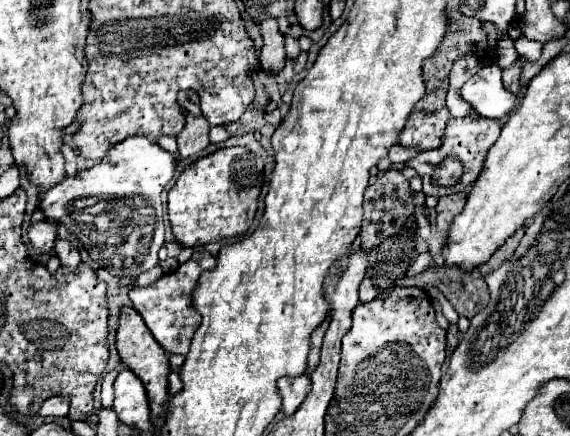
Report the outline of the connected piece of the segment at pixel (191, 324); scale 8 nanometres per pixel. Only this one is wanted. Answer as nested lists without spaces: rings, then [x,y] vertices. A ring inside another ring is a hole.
[[[196,248],[192,258],[188,262],[180,264],[174,272],[164,274],[160,280],[156,280],[154,284],[150,284],[146,288],[136,286],[130,290],[130,300],[132,300],[134,308],[144,318],[146,326],[152,330],[152,334],[158,338],[158,344],[164,350],[186,356],[186,352],[190,348],[190,338],[192,338],[194,330],[200,326],[200,314],[194,312],[194,308],[190,304],[190,294],[192,294],[192,288],[200,276],[200,272],[210,270],[214,266],[216,266],[216,258],[212,254],[208,254],[204,248]]]

